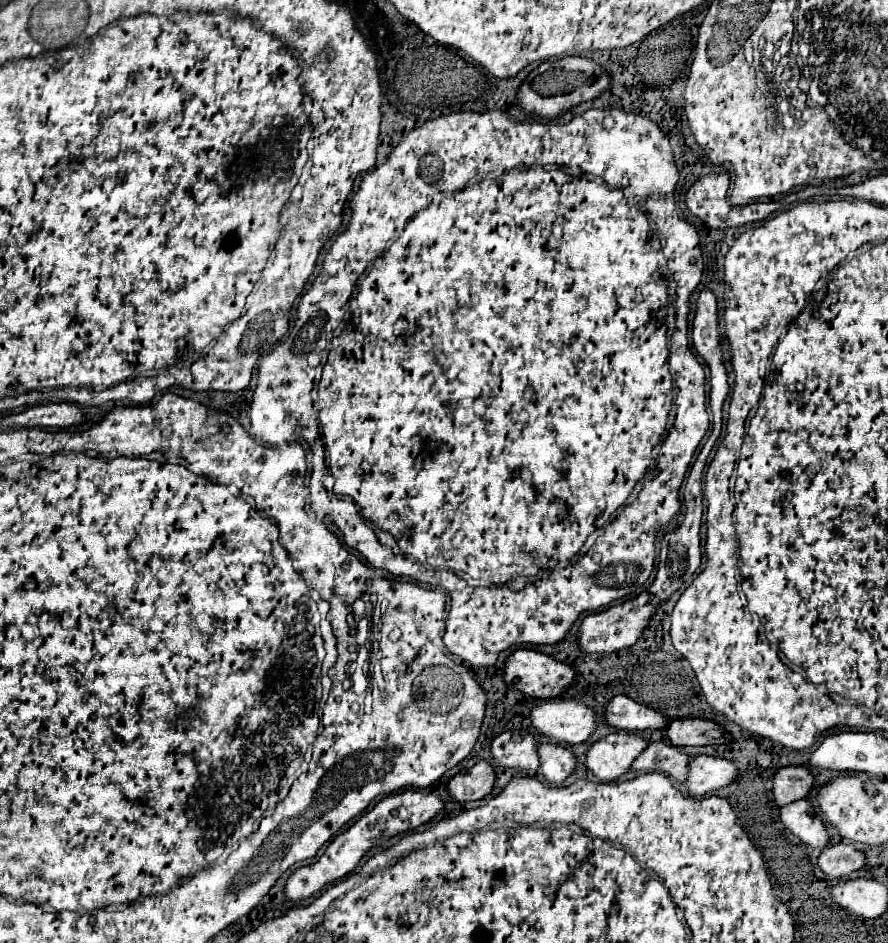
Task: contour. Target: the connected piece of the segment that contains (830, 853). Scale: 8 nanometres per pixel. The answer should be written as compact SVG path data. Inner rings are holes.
M831 845L819 855L819 867L829 879L845 879L865 867L865 853L855 845Z

